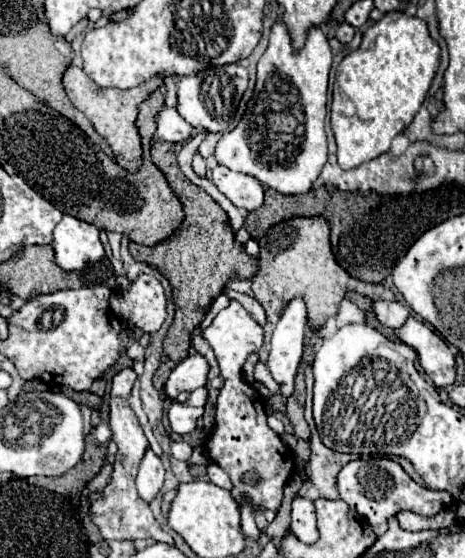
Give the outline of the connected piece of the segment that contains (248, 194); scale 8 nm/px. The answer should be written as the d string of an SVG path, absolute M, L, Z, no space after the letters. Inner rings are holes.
M225 166L213 168L213 184L223 192L235 206L247 208L249 212L263 204L263 184L257 178L241 172L231 172Z

